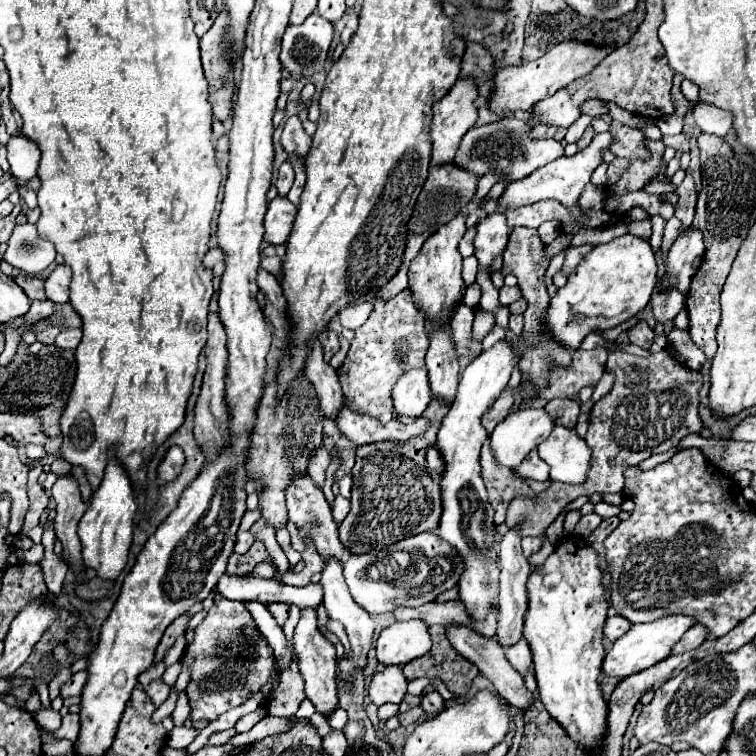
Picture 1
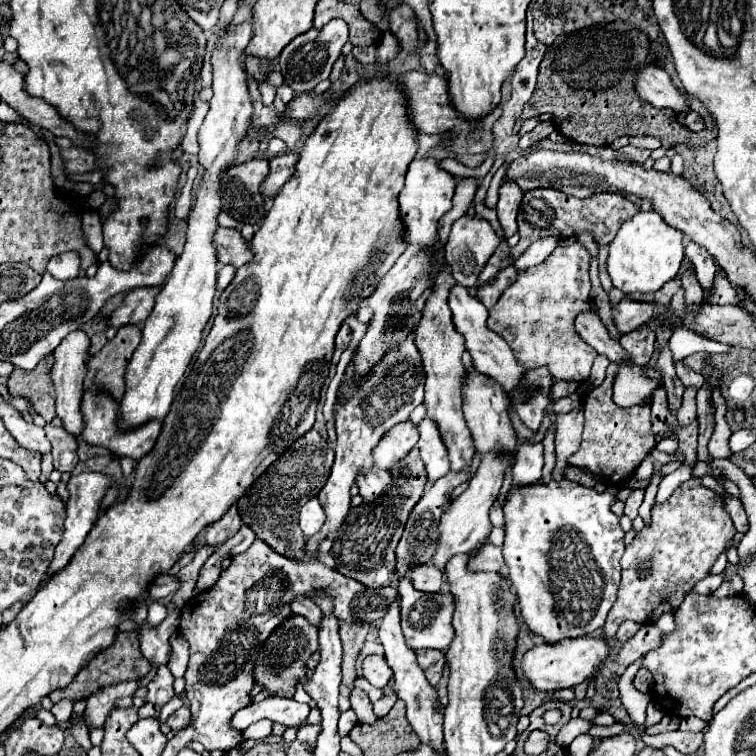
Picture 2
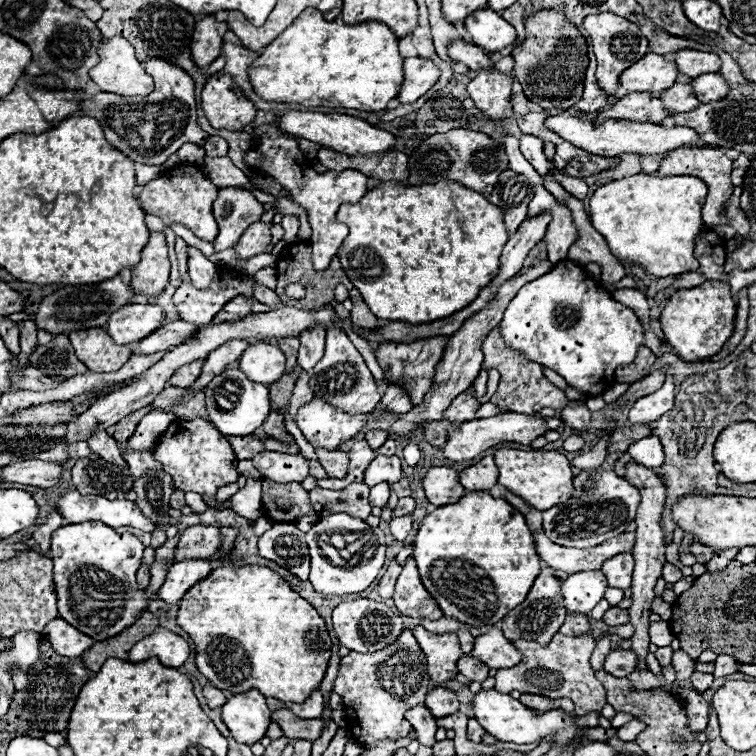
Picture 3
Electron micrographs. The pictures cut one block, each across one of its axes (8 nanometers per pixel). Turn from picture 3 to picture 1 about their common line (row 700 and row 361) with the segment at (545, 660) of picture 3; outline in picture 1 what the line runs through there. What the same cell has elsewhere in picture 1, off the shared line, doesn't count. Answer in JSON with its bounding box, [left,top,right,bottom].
[540,346,606,398]

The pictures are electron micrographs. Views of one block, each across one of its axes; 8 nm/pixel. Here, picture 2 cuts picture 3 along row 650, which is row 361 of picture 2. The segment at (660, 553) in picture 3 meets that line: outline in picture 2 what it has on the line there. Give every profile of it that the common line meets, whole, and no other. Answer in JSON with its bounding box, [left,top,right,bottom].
[620,326,656,366]

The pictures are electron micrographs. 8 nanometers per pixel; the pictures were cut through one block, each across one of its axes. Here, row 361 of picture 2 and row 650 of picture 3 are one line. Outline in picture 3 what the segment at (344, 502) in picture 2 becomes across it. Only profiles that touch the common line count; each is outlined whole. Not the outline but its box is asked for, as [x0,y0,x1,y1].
[334,630,428,744]

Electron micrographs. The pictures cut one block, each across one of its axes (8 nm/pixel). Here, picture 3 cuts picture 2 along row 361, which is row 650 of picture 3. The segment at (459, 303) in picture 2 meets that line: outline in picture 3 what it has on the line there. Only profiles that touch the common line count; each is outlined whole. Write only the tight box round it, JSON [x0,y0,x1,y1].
[472,626,522,670]

